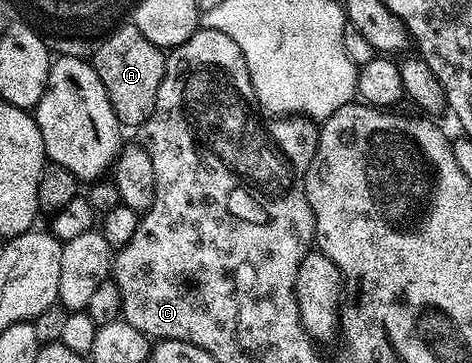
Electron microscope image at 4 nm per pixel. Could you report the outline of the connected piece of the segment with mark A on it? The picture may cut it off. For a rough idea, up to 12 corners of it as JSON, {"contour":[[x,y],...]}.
{"contour":[[137,27],[90,62],[124,129],[154,113],[165,52]]}

